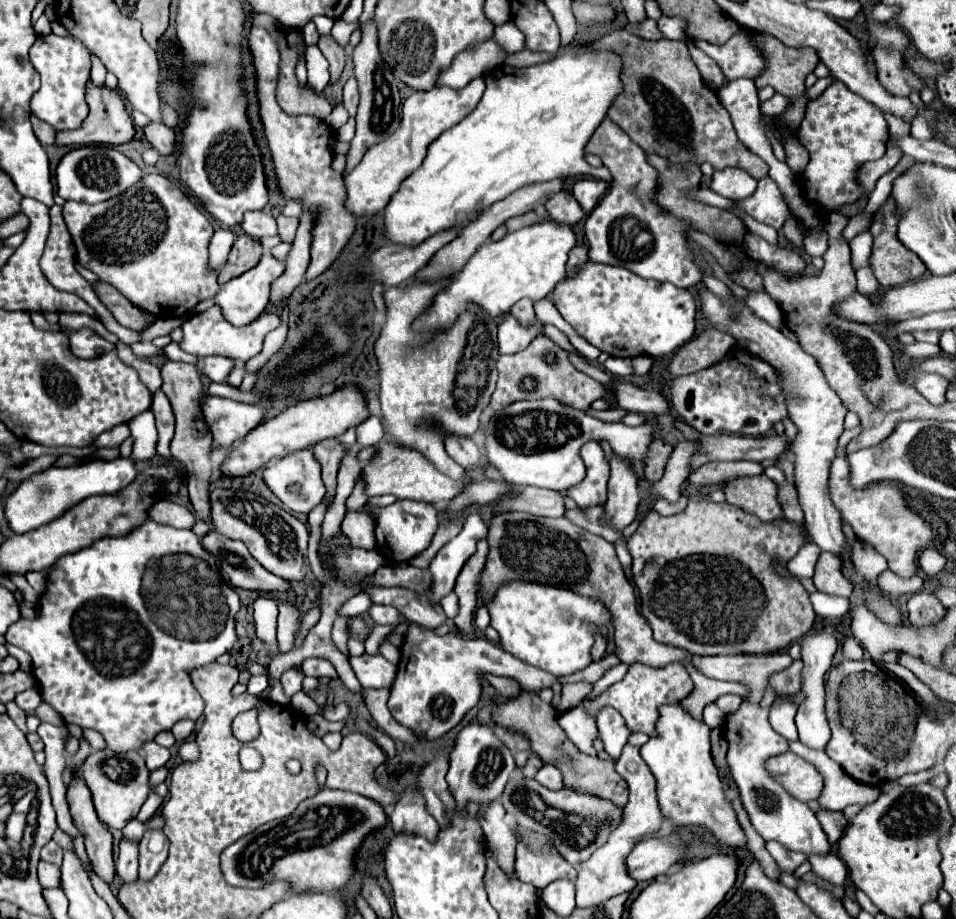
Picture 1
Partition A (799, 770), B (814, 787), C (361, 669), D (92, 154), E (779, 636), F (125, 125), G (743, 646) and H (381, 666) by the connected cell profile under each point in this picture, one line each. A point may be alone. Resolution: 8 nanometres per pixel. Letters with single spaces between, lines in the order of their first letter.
A B
C H
D
E G
F

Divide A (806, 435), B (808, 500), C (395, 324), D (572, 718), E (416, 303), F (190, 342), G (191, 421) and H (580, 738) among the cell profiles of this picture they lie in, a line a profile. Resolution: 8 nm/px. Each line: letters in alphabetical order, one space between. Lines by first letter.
A B
C E
D H
F
G

